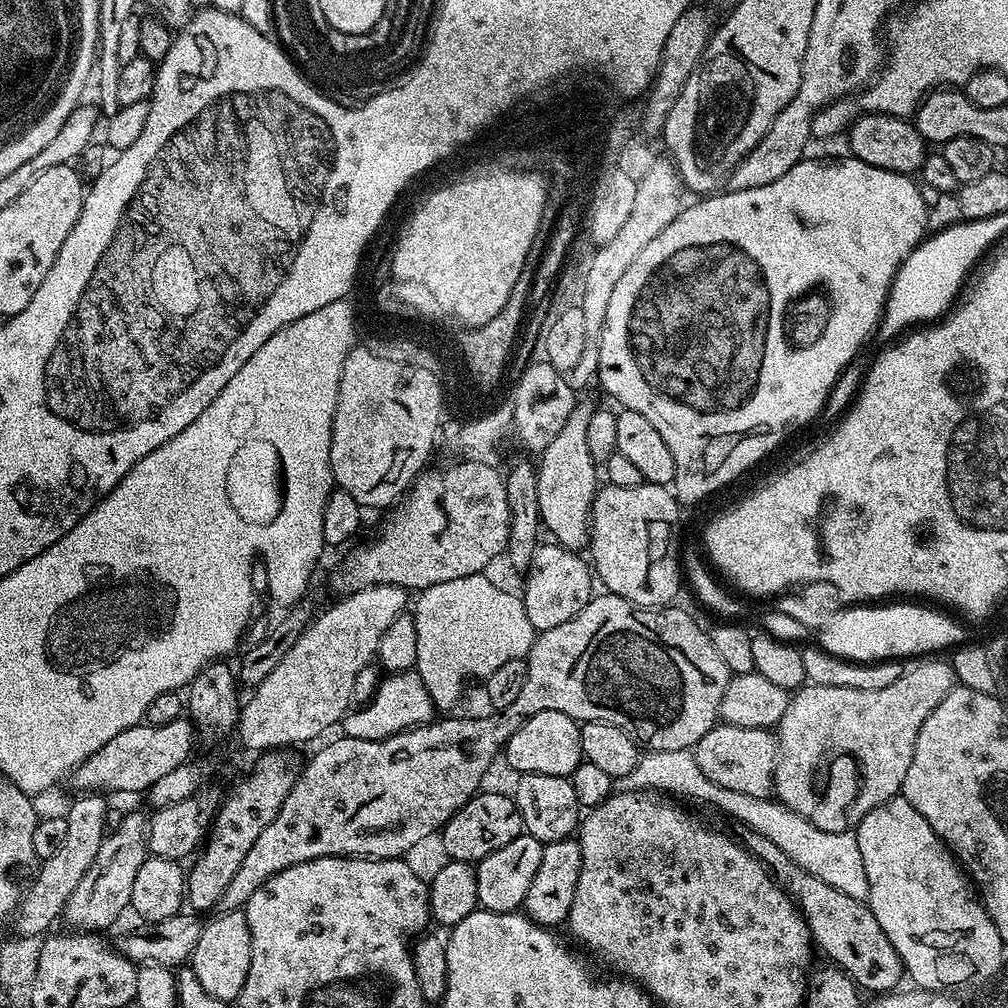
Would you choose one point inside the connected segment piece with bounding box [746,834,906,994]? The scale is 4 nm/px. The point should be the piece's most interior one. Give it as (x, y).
(845, 929)

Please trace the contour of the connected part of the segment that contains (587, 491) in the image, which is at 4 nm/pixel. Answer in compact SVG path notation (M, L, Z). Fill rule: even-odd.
M577 403L576 408L566 419L562 430L555 435L538 459L538 506L540 518L545 529L553 532L555 543L570 550L580 550L590 540L592 523L592 504L596 501L598 483L596 484L596 467L598 461L590 448L590 418L593 405Z

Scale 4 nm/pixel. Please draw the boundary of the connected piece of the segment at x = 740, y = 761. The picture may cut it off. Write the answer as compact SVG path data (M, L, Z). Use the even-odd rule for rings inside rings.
M718 722L709 732L702 734L694 755L698 766L702 766L702 772L726 790L739 790L742 794L754 794L756 798L773 795L778 759L778 736L775 731Z

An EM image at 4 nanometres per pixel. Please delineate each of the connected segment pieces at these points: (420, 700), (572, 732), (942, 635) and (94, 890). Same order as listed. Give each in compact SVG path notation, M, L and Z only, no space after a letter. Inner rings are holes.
M416 670L391 673L377 687L374 697L358 711L347 713L342 722L343 733L367 740L381 740L420 723L428 723L436 714L436 705L431 698L420 673Z
M542 710L542 714L534 714L508 740L502 749L502 756L508 759L512 768L517 768L517 773L537 772L538 774L554 774L555 776L571 777L573 770L584 760L584 750L580 741L580 724L558 710Z
M792 590L788 593L779 595L774 604L775 611L786 613L792 618L800 619L818 638L817 645L825 652L829 652L841 659L854 660L857 663L875 663L877 660L905 659L904 656L922 656L925 654L934 654L936 650L942 648L954 648L961 645L966 639L966 632L963 626L956 622L952 617L934 609L922 606L920 602L908 602L912 604L892 604L896 602L886 602L884 606L870 606L863 604L856 610L851 610L848 606L841 608L828 608L817 604L814 600L798 593L798 590Z
M128 812L122 818L118 830L105 835L98 855L90 862L90 870L82 874L82 882L74 889L74 894L66 902L62 916L69 920L73 929L81 932L99 933L99 928L108 928L120 915L129 911L134 894L134 878L142 862L148 859L149 817L140 812Z

